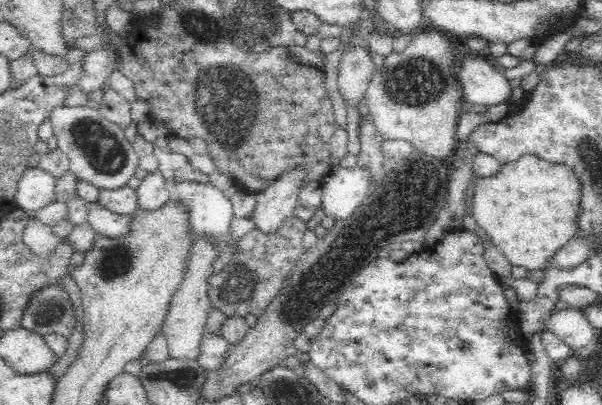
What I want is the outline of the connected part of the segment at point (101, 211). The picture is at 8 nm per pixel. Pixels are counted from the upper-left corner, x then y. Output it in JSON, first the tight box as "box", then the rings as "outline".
{"box":[86,202,130,236],"outline":[[[86,202],[87,222],[102,236],[122,236],[128,232],[130,215],[110,212],[99,202]]]}

